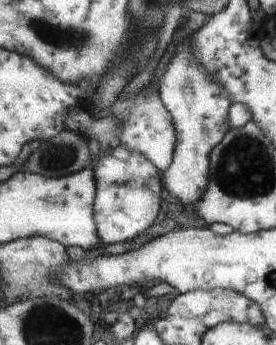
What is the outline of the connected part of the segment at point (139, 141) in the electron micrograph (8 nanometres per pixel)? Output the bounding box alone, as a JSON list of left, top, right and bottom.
[111,85,177,175]

